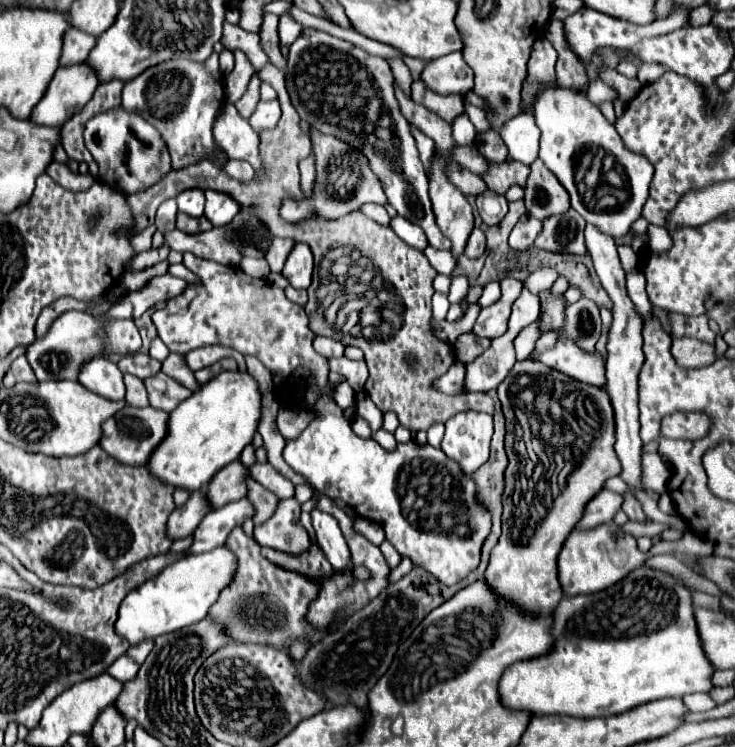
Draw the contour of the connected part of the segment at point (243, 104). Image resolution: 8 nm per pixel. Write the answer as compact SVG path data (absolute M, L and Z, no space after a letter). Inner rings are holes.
M253 75L251 83L249 83L249 87L247 87L247 91L245 91L245 95L235 103L237 111L239 111L245 119L249 119L249 117L253 115L255 107L257 107L257 101L259 101L259 85L261 85L259 77Z

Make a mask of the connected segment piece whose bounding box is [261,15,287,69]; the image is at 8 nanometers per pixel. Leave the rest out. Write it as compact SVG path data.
M265 15L263 27L261 27L261 47L263 47L263 51L267 53L269 61L271 61L277 69L285 69L287 61L285 61L285 57L281 55L281 49L279 49L277 23L279 23L279 17L277 17L277 15Z

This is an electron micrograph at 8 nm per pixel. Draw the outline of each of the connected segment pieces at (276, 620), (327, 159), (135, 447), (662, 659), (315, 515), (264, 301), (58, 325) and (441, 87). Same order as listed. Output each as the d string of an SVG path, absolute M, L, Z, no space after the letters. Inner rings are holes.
M237 527L225 543L239 559L237 575L229 587L225 587L217 599L217 603L211 607L209 615L215 617L227 633L241 641L241 643L267 643L277 649L289 647L293 639L307 637L313 643L319 643L325 635L333 631L315 631L305 623L307 607L317 597L319 585L311 579L305 579L299 573L273 567L271 561L267 561L259 553L259 543L255 539L249 539L241 527Z
M313 127L311 135L313 143L313 157L315 157L315 167L317 167L317 177L313 183L311 195L305 195L303 199L283 199L279 215L287 223L301 223L309 217L323 217L323 219L341 219L341 215L349 215L353 211L359 211L365 203L377 203L377 205L387 205L387 197L383 193L381 181L377 175L373 175L369 167L369 159L357 153L349 143L323 135Z
M125 407L103 425L103 439L99 445L121 463L145 465L149 461L149 455L161 443L161 439L165 439L167 423L169 423L169 415L165 411L157 411L153 407L145 407L145 409Z
M639 567L631 571L627 577L605 591L593 595L563 597L555 611L553 637L555 645L549 655L507 667L499 681L501 701L505 707L523 709L533 715L561 713L575 717L605 717L671 695L689 695L673 691L699 693L713 689L711 675L715 669L705 657L699 639L693 595L689 595L689 589L681 587L673 575L651 567Z
M319 509L311 511L311 519L313 519L315 533L317 533L317 543L325 551L325 557L329 559L333 569L339 573L353 569L351 551L349 551L349 545L343 537L341 529L339 529L337 519L329 513L319 511Z
M191 253L183 255L183 265L201 277L201 285L189 285L185 293L169 299L163 309L157 309L153 313L153 323L159 331L161 341L167 345L169 351L185 355L185 353L199 349L199 347L225 345L225 347L237 349L241 355L257 357L271 373L281 373L283 377L289 377L299 365L307 367L315 377L315 383L311 385L313 389L321 389L323 385L329 383L329 379L327 379L329 361L313 349L315 333L309 329L307 313L301 305L291 303L285 297L283 289L269 285L265 279L253 279L247 273L243 273L239 267L219 265L215 261L205 261L205 259L199 259Z
M67 311L63 313L49 329L49 333L43 339L37 339L33 345L27 347L25 357L29 361L29 365L33 367L35 375L39 381L53 381L53 379L77 379L81 365L99 355L101 347L103 347L103 335L97 333L101 329L101 323L83 313L83 311Z
M449 53L441 59L435 59L425 65L419 79L431 89L441 95L459 93L465 95L473 89L473 71L463 61L461 53Z

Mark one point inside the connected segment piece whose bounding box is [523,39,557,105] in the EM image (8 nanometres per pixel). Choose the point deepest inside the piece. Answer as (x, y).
(542, 63)

